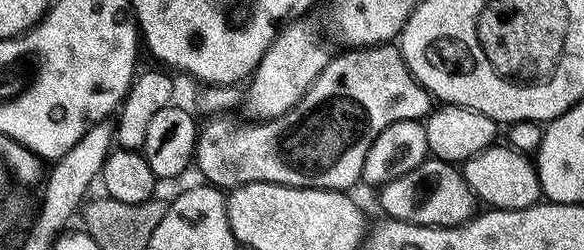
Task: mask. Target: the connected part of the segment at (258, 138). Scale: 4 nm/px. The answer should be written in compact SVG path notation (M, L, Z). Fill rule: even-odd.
M375 44L373 48L359 48L357 50L343 51L343 56L335 55L326 65L324 70L316 78L316 82L312 82L312 86L304 94L304 98L300 98L300 102L292 110L285 112L283 116L277 116L275 120L267 120L265 122L246 122L250 124L242 124L239 128L234 128L234 124L228 118L210 118L207 124L201 125L198 134L198 147L196 149L196 168L202 171L201 179L207 184L213 184L215 188L223 190L231 190L244 186L246 183L276 183L283 184L286 187L296 188L323 188L350 190L354 183L362 180L362 171L364 170L364 158L368 154L368 150L372 146L375 138L384 130L388 130L388 126L392 126L401 120L421 121L423 117L431 111L432 97L425 88L419 84L418 79L410 72L410 68L406 64L406 59L402 57L401 47L389 44Z

